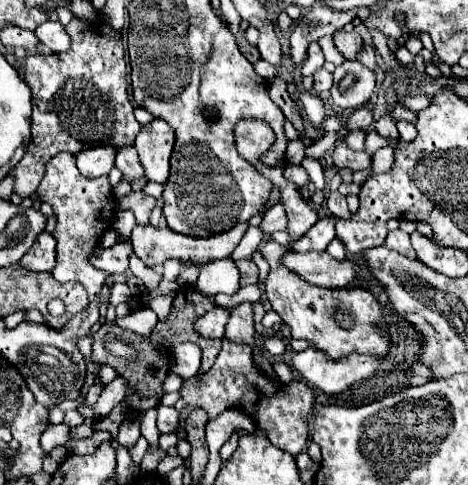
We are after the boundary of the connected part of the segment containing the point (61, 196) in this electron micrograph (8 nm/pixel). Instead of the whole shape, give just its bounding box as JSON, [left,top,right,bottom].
[37,152,115,300]

